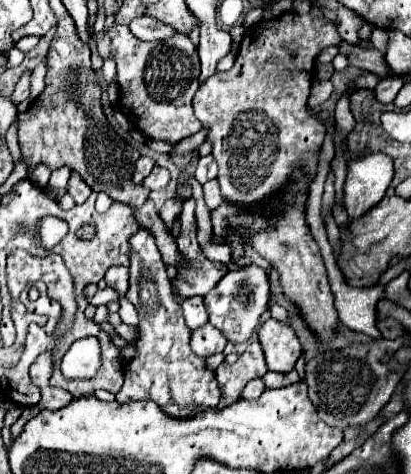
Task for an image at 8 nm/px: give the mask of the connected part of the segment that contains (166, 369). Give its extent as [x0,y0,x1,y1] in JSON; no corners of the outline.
[116,229,220,417]

